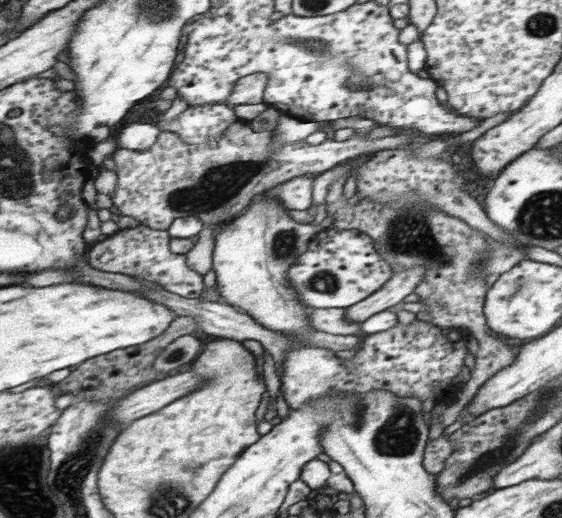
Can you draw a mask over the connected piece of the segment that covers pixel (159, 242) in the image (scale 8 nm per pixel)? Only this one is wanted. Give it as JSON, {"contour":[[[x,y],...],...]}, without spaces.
{"contour":[[[139,224],[132,229],[119,230],[105,240],[97,242],[91,247],[89,265],[99,271],[122,273],[133,277],[140,277],[153,283],[158,283],[167,291],[189,299],[198,299],[203,291],[203,274],[189,269],[185,254],[179,255],[169,251],[169,232]]]}

